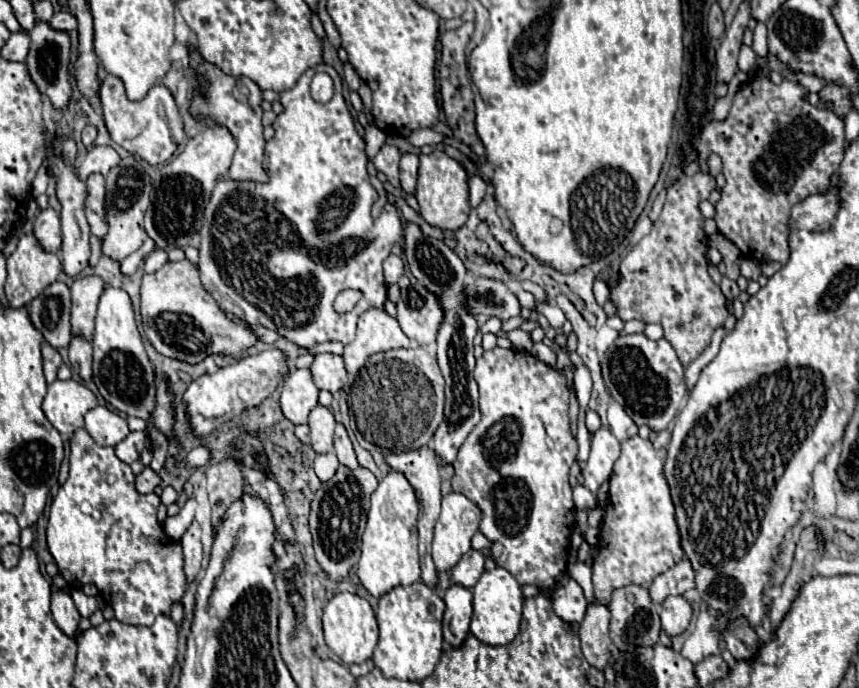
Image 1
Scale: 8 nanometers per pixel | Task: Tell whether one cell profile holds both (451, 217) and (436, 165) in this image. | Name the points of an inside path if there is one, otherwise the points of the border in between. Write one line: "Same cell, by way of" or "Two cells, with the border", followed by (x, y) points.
Same cell, by way of (452, 189)

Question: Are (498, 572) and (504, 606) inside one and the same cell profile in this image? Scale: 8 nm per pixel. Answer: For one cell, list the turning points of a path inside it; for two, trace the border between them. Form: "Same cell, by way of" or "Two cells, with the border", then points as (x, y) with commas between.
Same cell, by way of (495, 579)

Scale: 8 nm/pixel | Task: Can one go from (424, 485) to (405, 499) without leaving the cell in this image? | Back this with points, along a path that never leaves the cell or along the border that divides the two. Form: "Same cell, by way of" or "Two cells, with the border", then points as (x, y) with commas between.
Two cells, with the border (390, 470), (398, 471), (405, 475), (411, 487), (415, 490), (415, 495), (418, 499), (417, 529), (421, 577)

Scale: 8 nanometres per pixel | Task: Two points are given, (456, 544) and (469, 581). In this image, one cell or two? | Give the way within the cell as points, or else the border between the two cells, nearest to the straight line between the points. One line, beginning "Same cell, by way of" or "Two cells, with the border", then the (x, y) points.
Two cells, with the border (450, 574), (453, 567), (461, 560), (461, 557), (472, 549)

